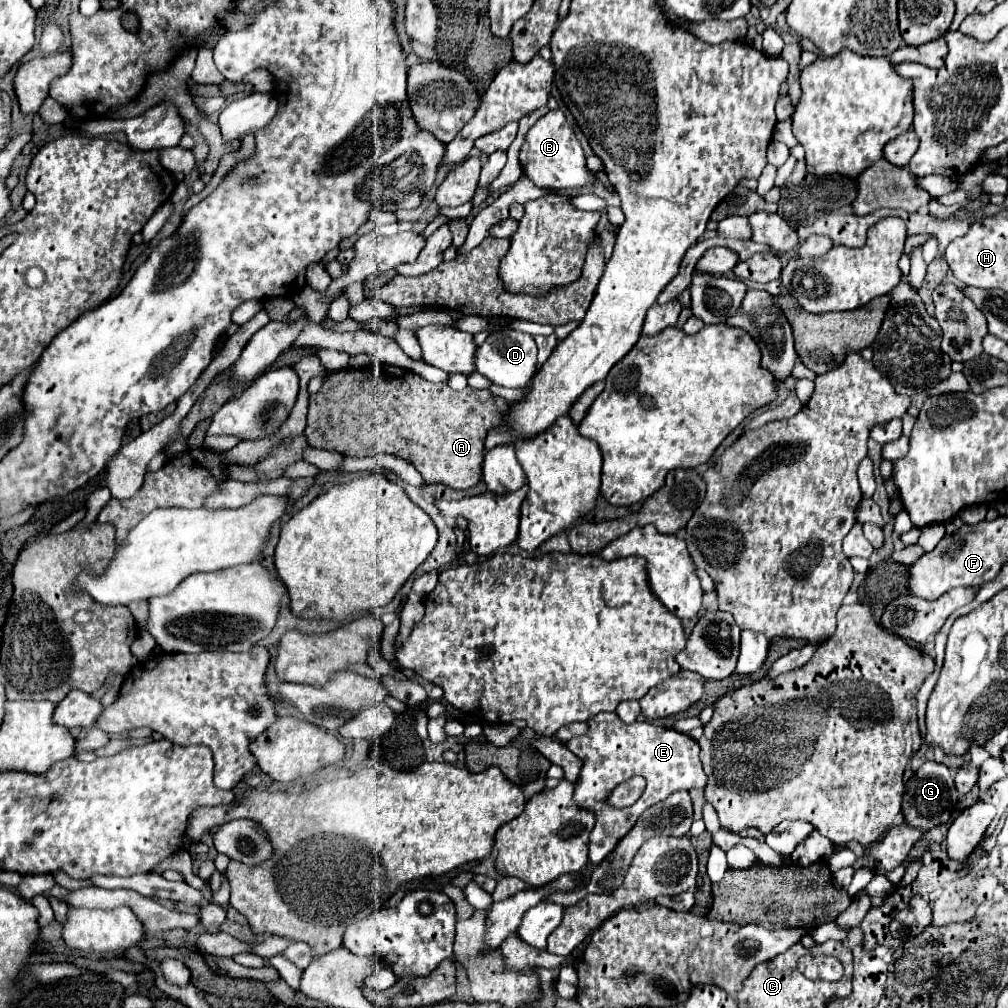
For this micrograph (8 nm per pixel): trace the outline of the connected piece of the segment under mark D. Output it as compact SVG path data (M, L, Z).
M497 331L497 333L491 333L491 337L477 349L475 363L477 363L477 373L485 375L491 383L501 387L523 389L525 385L529 385L529 381L537 371L537 345L533 337L527 333Z

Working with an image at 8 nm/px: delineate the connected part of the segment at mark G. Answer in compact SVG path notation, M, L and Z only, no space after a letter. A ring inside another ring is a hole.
M925 761L915 777L909 779L903 795L903 817L913 827L921 827L925 831L943 825L949 821L953 809L957 805L957 791L951 777L951 771L945 765L939 765L935 761Z

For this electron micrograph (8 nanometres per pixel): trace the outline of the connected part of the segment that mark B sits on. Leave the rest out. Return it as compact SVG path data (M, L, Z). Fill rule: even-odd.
M549 111L543 115L527 133L527 139L521 147L519 161L523 173L537 185L545 189L577 189L587 185L593 175L585 165L585 153L581 143L577 141L571 125L567 123L563 111Z

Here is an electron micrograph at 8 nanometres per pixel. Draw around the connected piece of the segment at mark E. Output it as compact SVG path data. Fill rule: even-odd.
M597 713L588 721L589 731L581 737L571 739L567 745L569 749L583 761L583 771L579 781L575 783L575 797L573 805L587 807L595 811L597 825L591 833L589 841L589 861L593 865L601 863L605 855L613 851L619 839L637 823L641 813L651 805L663 801L673 791L689 791L689 789L703 789L707 777L703 773L699 761L699 745L685 733L675 729L657 727L647 721L623 723L617 713ZM633 775L643 775L647 781L647 789L627 809L613 809L605 803L609 793L615 785L623 783Z

